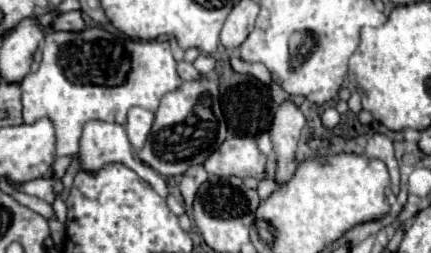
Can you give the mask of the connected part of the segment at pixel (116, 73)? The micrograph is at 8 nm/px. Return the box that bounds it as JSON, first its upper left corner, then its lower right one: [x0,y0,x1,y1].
[21,26,181,158]

